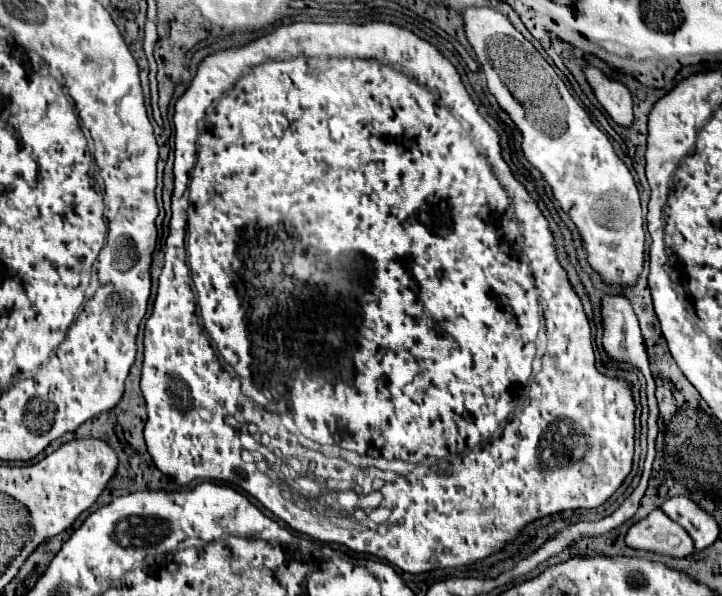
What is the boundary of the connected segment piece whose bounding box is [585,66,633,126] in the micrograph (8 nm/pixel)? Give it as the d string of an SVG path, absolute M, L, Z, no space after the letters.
M589 66L587 68L587 80L591 88L595 90L597 100L603 104L603 108L611 114L611 118L617 124L629 126L633 122L633 102L631 102L631 92L619 82L609 80L601 70Z

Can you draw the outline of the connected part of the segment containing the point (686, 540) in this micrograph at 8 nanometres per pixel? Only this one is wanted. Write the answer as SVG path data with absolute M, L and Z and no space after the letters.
M655 508L643 520L635 522L625 536L625 544L635 550L649 550L679 558L693 554L695 550L693 538L661 508Z

